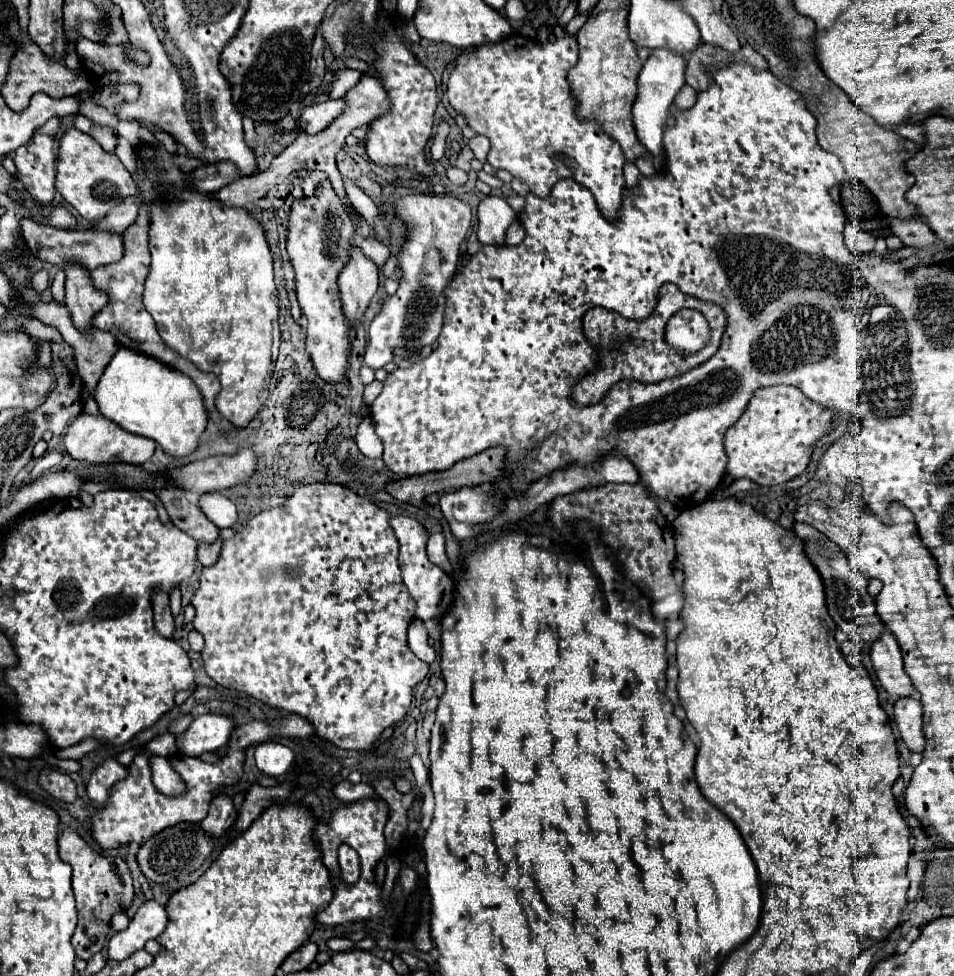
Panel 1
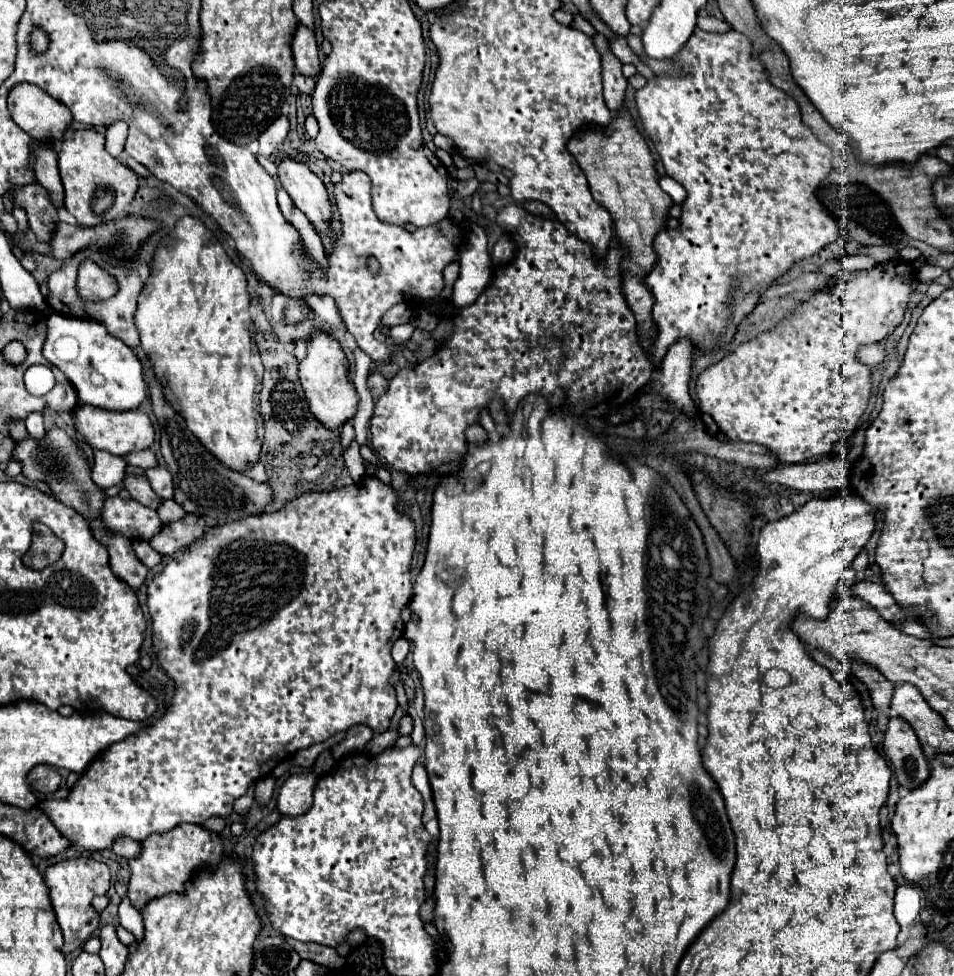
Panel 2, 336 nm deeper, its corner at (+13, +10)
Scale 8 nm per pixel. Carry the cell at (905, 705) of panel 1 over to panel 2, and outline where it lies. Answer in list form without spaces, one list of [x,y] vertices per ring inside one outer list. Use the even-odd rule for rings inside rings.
[[[900,717],[890,719],[882,749],[894,769],[900,787],[914,789],[928,779],[930,763],[922,753],[918,737],[904,719]]]

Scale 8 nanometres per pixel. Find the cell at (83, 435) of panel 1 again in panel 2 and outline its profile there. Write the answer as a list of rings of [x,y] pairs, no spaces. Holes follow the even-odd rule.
[[[82,405],[76,409],[76,423],[78,423],[78,431],[86,437],[88,445],[94,449],[104,449],[112,455],[128,455],[132,451],[142,451],[148,449],[154,441],[154,427],[152,421],[148,419],[146,413],[138,411],[102,411],[90,405]]]

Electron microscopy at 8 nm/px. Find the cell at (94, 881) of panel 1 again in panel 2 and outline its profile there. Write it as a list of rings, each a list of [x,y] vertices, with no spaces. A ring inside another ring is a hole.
[[[72,859],[72,861],[62,861],[58,865],[48,867],[46,871],[46,887],[48,887],[48,897],[56,915],[56,921],[62,929],[64,935],[64,945],[62,953],[72,953],[78,949],[86,939],[94,935],[94,931],[100,925],[98,911],[92,907],[92,897],[96,895],[106,895],[110,887],[110,871],[108,865],[96,859]]]

